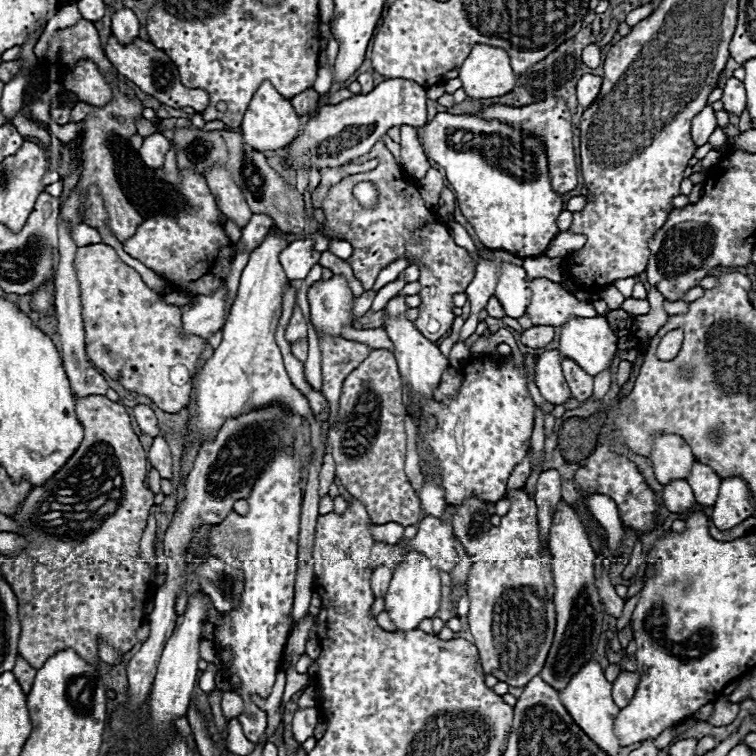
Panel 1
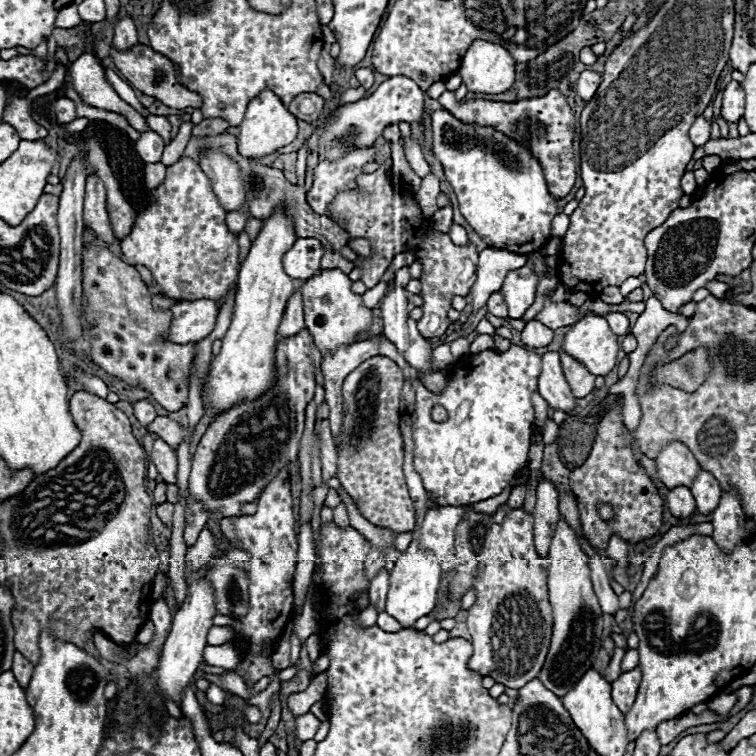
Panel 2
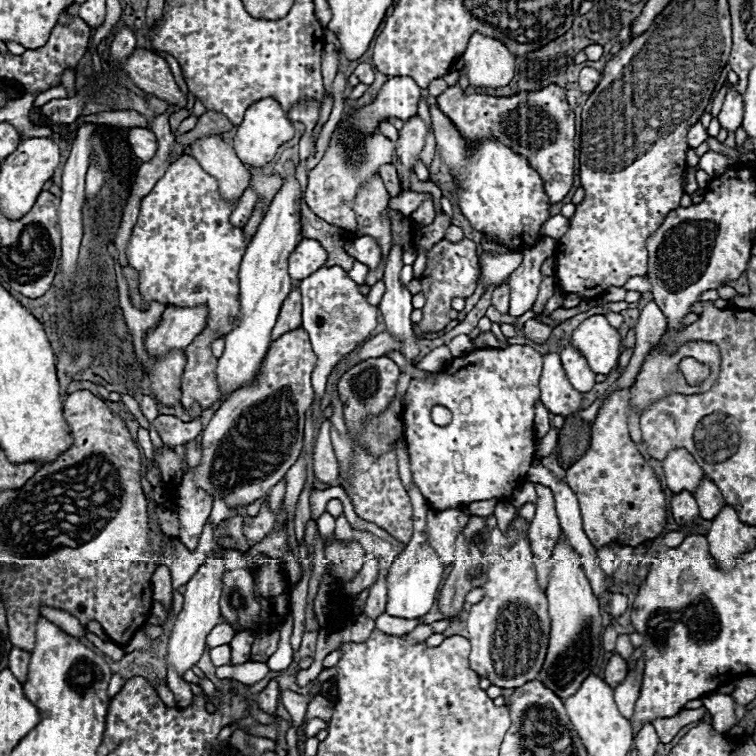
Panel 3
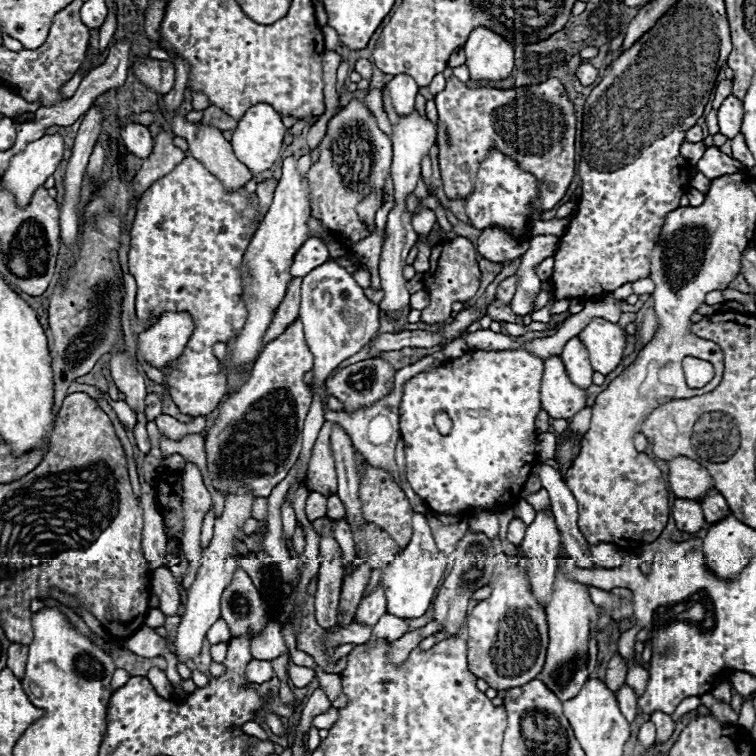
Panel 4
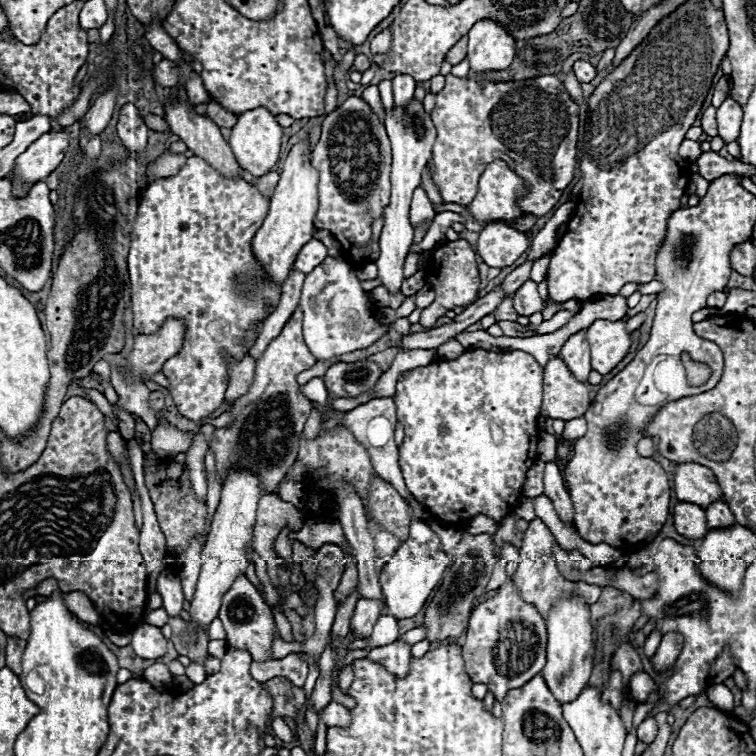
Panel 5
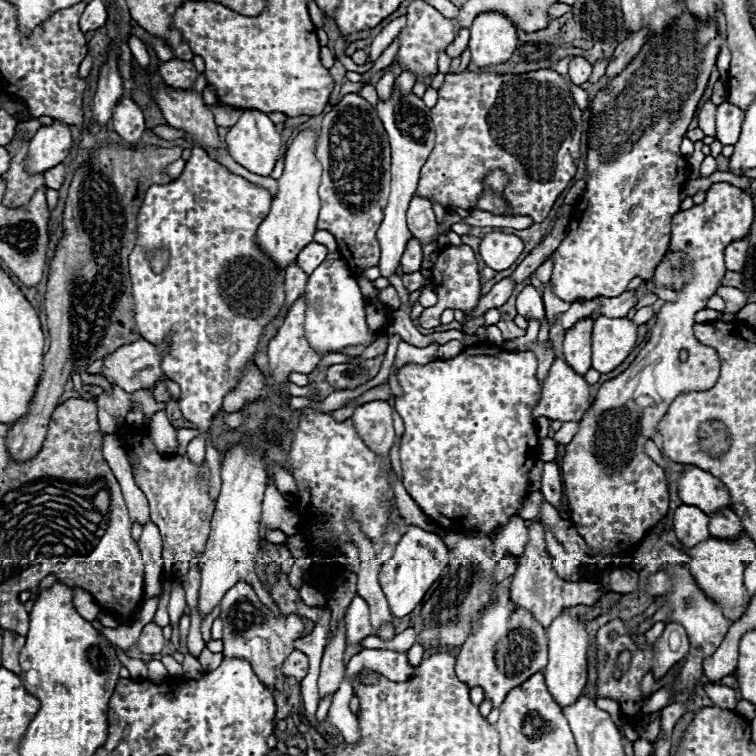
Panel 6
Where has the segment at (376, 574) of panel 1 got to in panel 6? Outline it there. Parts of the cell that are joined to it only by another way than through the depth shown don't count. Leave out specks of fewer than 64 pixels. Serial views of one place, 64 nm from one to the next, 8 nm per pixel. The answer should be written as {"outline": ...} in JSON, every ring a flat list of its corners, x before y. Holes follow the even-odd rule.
{"outline":[[354,596,350,606,346,608,344,622,346,622,346,644,358,646,366,636,370,636,372,626,370,626,370,608,366,600]]}

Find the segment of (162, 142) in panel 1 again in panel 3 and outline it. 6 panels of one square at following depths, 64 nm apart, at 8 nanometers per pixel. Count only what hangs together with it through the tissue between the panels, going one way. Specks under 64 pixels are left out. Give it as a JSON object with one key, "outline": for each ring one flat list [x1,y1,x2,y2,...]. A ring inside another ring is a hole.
{"outline":[[130,128,128,144,140,160,150,160,156,154,156,136,148,128]]}

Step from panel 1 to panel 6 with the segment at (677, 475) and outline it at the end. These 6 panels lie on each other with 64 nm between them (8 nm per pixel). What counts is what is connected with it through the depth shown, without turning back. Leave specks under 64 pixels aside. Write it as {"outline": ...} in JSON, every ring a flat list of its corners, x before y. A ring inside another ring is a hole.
{"outline":[[690,468,678,482,678,494,684,504,702,508,706,514,716,514,724,508,732,508,726,486,700,468]]}

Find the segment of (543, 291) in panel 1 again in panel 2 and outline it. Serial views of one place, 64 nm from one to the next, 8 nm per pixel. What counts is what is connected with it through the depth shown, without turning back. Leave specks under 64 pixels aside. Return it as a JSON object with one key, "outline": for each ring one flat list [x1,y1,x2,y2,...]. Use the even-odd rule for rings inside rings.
{"outline":[[546,294,546,302,544,302,544,310,540,314,536,314,536,320,542,322,544,326,556,330,562,326,572,324,574,320,586,316,586,314,576,314,576,306,570,306,568,302,560,302,560,304,552,304,550,302,552,294]]}

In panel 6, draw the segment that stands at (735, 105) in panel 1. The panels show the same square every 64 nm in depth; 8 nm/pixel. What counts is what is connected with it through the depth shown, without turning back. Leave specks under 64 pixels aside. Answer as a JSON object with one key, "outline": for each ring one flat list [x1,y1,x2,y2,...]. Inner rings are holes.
{"outline":[[722,102,716,110,716,140,724,146,734,146,742,132,744,112,728,102]]}

